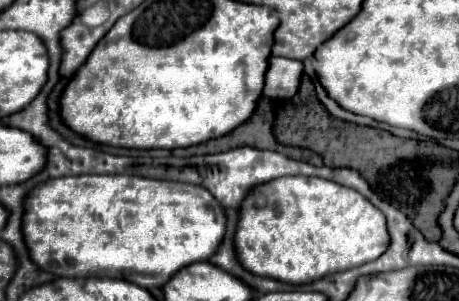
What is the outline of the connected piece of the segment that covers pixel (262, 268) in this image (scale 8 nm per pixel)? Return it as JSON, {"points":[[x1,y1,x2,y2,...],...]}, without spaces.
{"points":[[286,176,254,188,242,204,240,224,236,232,236,252,240,264,258,276,270,276,286,284,310,284,326,274,336,274,352,266,362,266,380,258,390,244,386,216,362,198,354,188,334,184,324,178]]}

